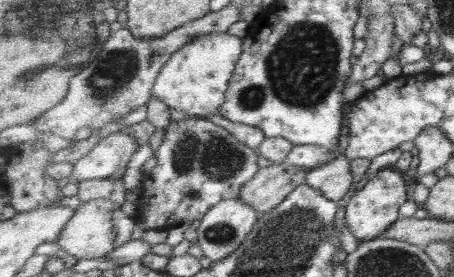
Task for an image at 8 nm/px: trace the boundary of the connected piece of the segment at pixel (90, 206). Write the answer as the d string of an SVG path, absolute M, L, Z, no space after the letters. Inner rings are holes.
M93 199L84 202L83 206L76 210L58 244L79 259L93 260L111 255L120 246L120 235L115 228L115 211L120 209L120 206L118 201L111 199Z

